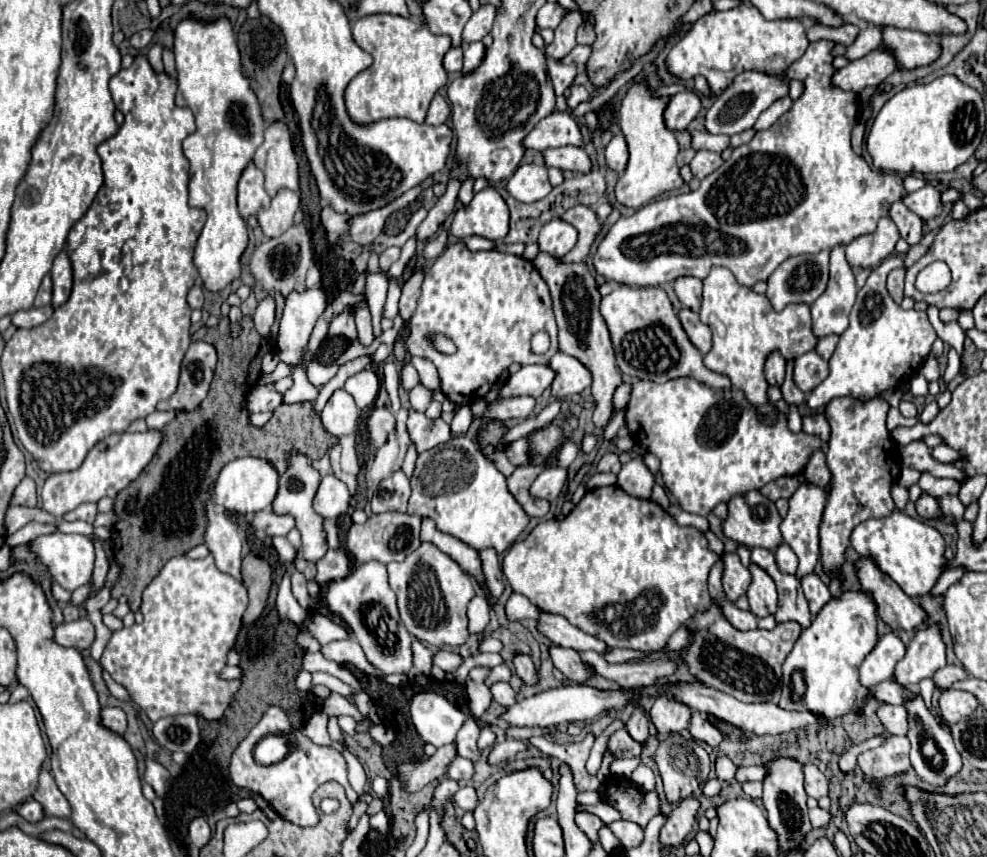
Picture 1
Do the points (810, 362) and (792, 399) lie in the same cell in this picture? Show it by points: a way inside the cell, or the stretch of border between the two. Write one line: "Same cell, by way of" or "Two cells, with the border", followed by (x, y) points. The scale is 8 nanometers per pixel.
Two cells, with the border (794, 362), (793, 381), (806, 394)

